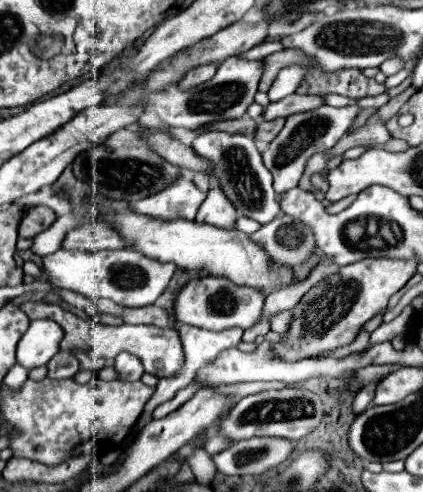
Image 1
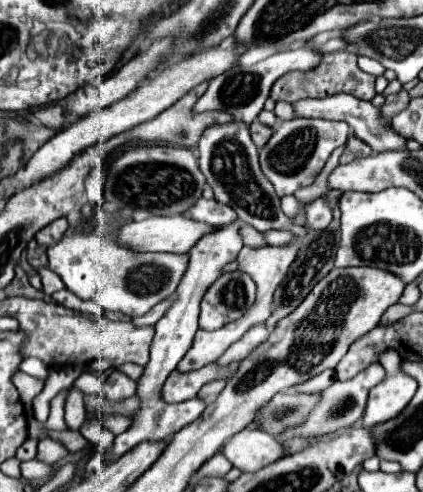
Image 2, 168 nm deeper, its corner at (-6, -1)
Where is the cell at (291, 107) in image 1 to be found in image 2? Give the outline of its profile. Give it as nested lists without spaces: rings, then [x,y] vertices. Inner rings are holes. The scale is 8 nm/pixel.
[[[338,94],[338,96],[330,96],[330,98],[306,98],[306,100],[298,100],[292,104],[294,106],[294,114],[296,116],[310,116],[310,118],[326,118],[326,120],[344,120],[350,124],[350,128],[354,130],[354,134],[364,140],[368,146],[372,146],[374,152],[386,152],[386,150],[402,150],[406,140],[400,138],[390,126],[384,126],[384,122],[380,120],[380,110],[376,106],[372,106],[370,102],[358,100],[350,94]]]

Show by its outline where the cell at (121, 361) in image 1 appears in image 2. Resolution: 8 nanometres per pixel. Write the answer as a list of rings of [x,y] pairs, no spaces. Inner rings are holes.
[[[112,370],[108,380],[104,382],[104,398],[110,402],[120,400],[120,398],[130,398],[136,394],[136,388],[138,384],[132,378],[128,378],[120,370]]]

